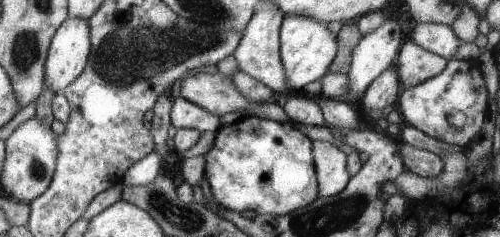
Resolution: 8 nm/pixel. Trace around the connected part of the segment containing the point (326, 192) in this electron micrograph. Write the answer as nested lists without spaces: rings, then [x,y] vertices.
[[[314,141],[314,163],[318,175],[318,197],[329,198],[338,195],[346,190],[347,183],[350,182],[350,173],[346,167],[346,154],[339,148],[328,142]]]

